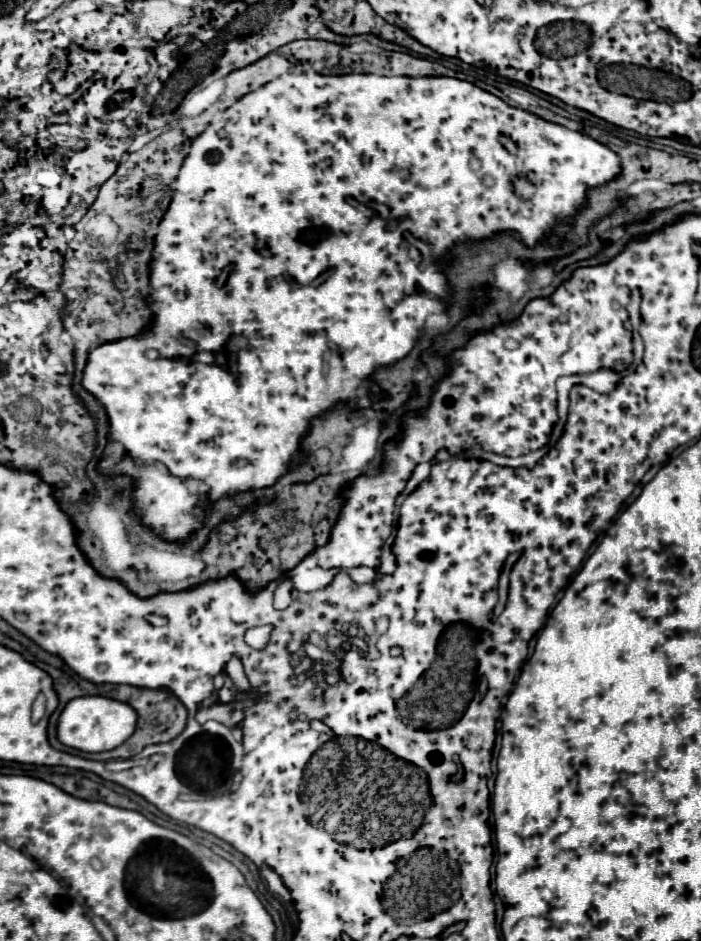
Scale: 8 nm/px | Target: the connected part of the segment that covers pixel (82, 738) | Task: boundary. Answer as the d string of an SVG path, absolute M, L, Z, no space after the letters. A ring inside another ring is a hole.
M80 696L68 702L58 720L58 740L64 746L82 752L104 752L124 744L136 730L138 714L126 702L118 702L106 696Z

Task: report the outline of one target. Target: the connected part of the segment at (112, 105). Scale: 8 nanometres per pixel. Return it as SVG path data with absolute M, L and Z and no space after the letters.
M116 92L110 100L108 100L108 110L116 110L116 108L120 108L120 106L124 106L124 104L128 104L132 100L132 92Z

